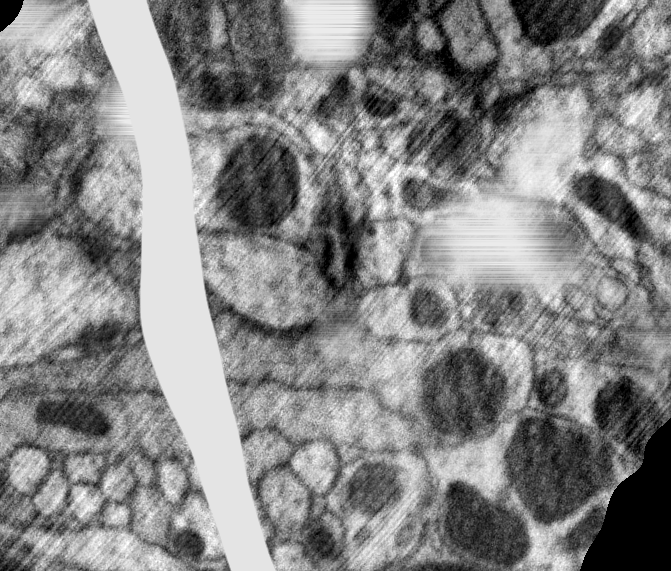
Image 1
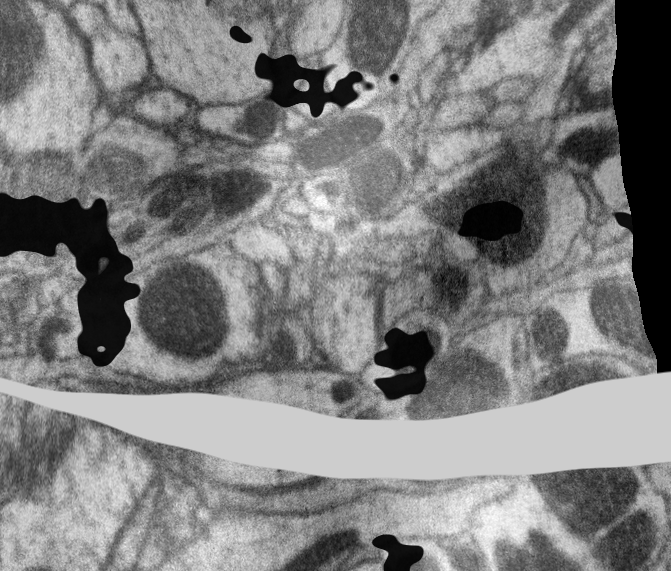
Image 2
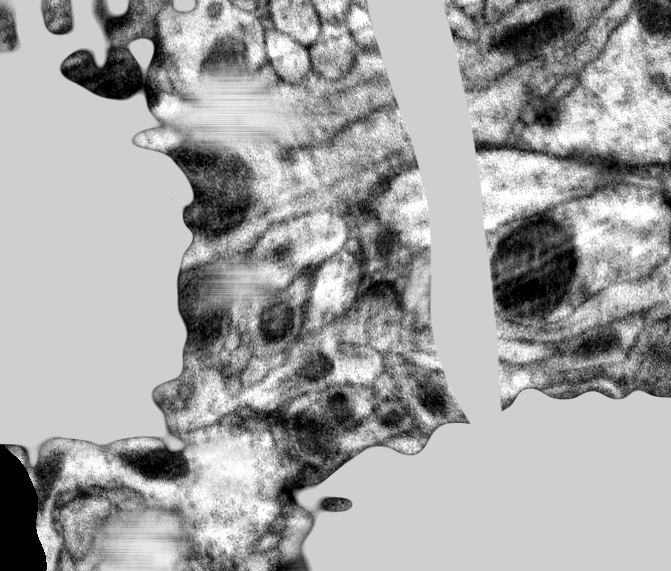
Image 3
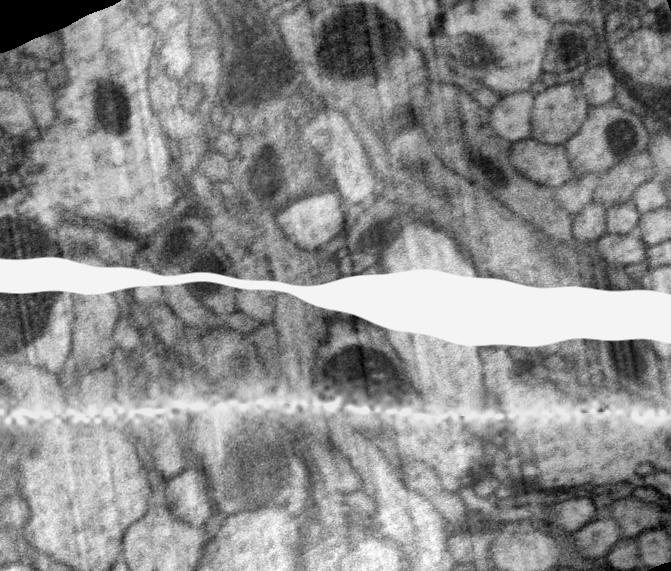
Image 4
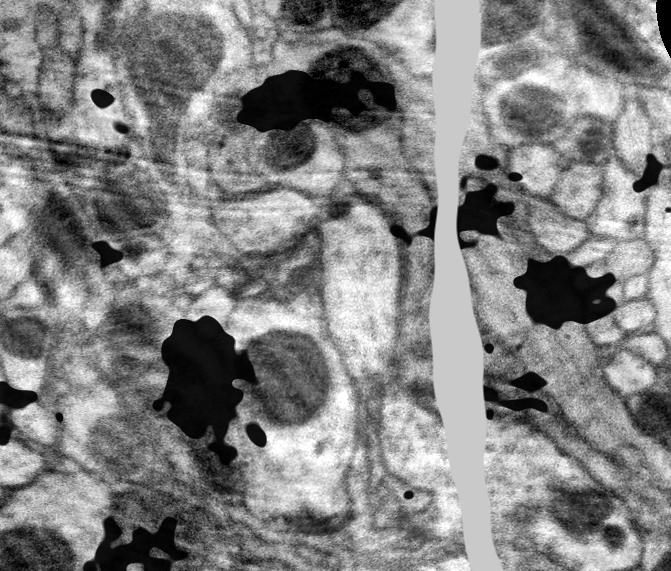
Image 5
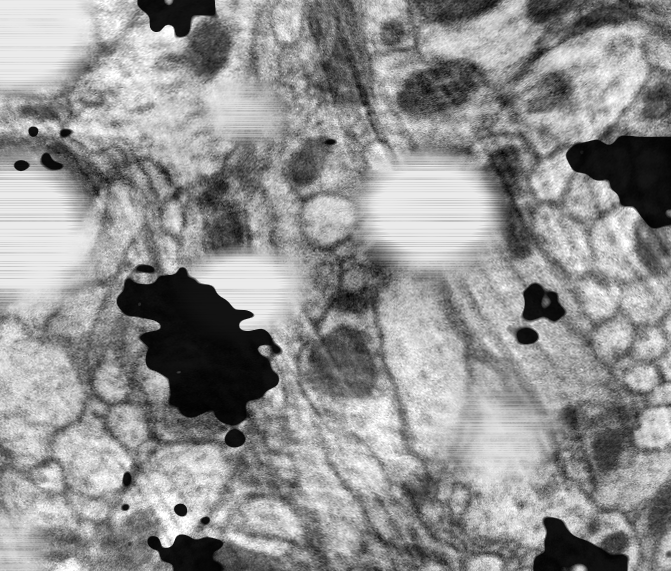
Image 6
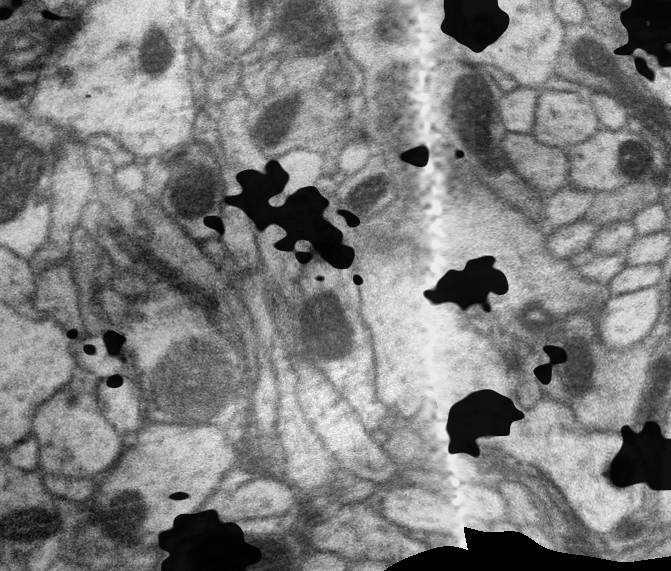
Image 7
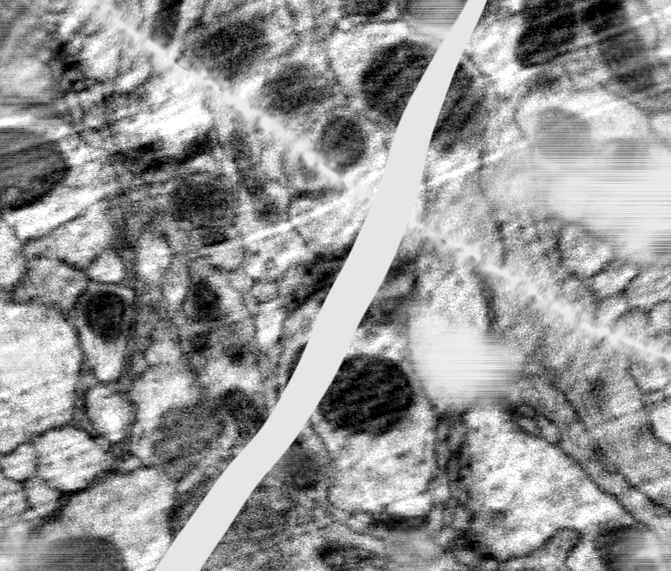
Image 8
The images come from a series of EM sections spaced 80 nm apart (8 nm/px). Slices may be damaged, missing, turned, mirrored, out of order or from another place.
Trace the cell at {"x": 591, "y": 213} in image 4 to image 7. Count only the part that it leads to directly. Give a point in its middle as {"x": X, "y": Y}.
{"x": 572, "y": 239}

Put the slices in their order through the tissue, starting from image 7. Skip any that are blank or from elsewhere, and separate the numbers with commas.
7, 6, 4, 3, 1, 8, 5, 2

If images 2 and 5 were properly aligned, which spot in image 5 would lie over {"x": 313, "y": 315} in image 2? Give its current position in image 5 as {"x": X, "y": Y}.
{"x": 263, "y": 256}

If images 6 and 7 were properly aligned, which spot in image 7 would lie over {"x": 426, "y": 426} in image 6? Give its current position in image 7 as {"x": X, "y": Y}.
{"x": 397, "y": 372}

